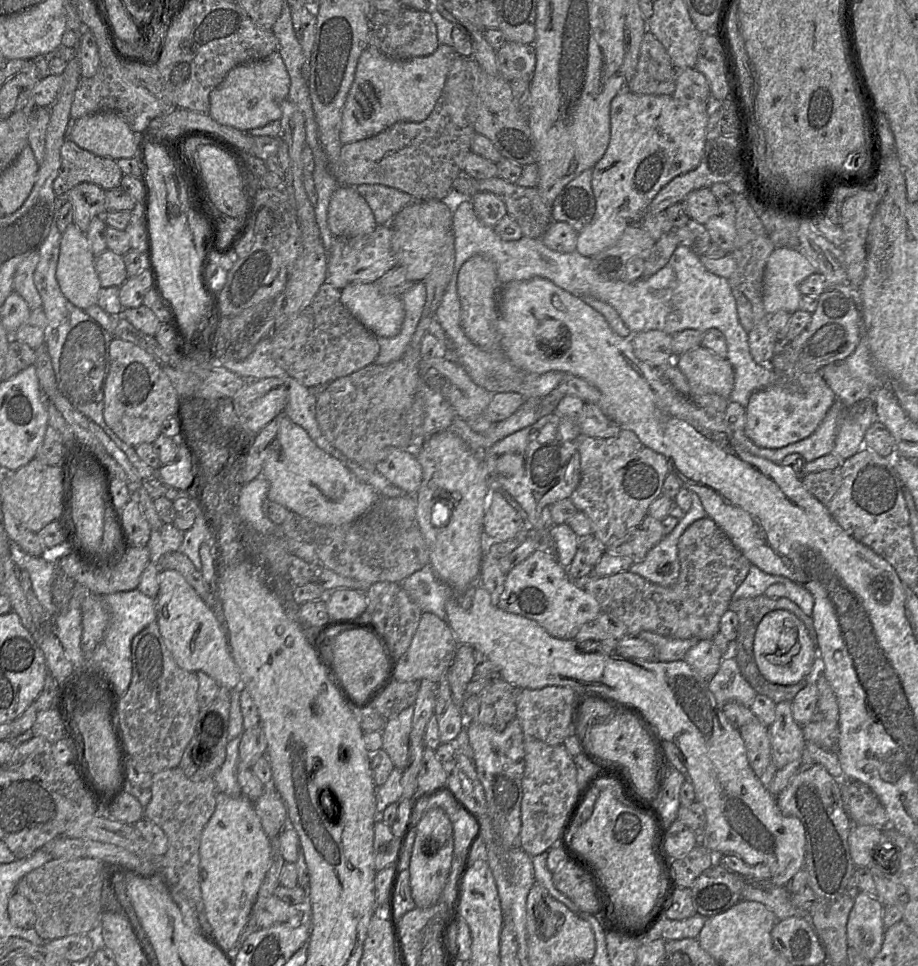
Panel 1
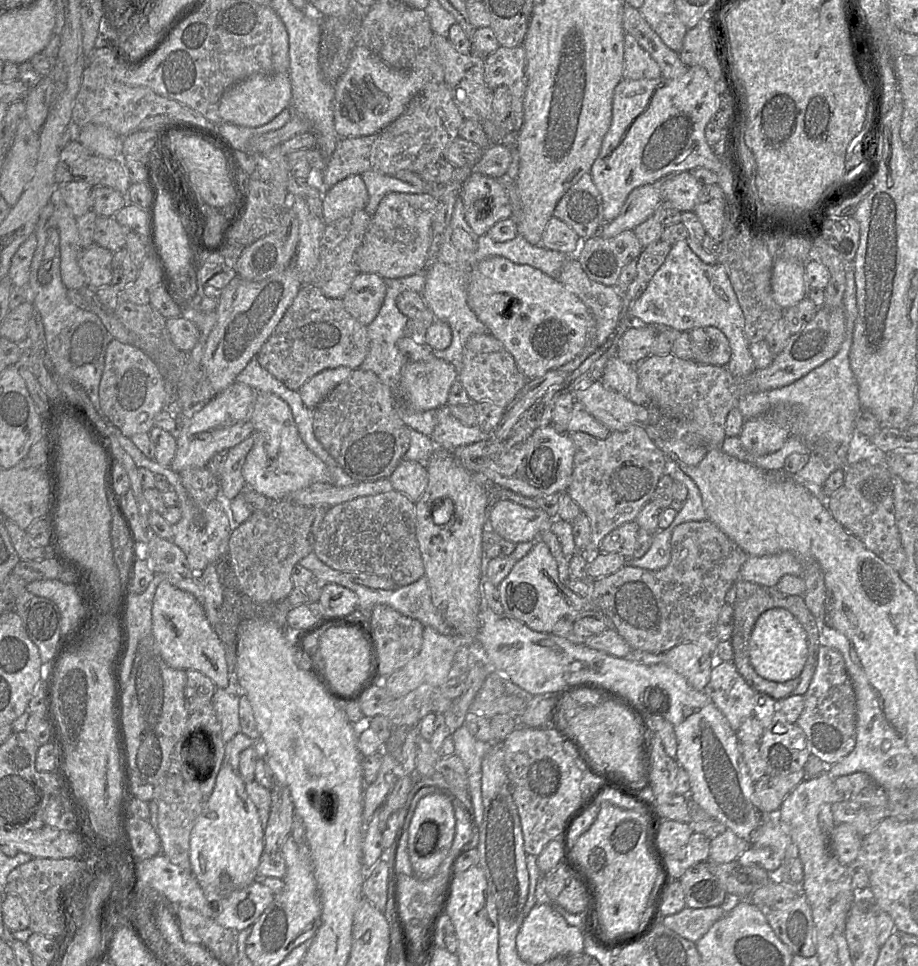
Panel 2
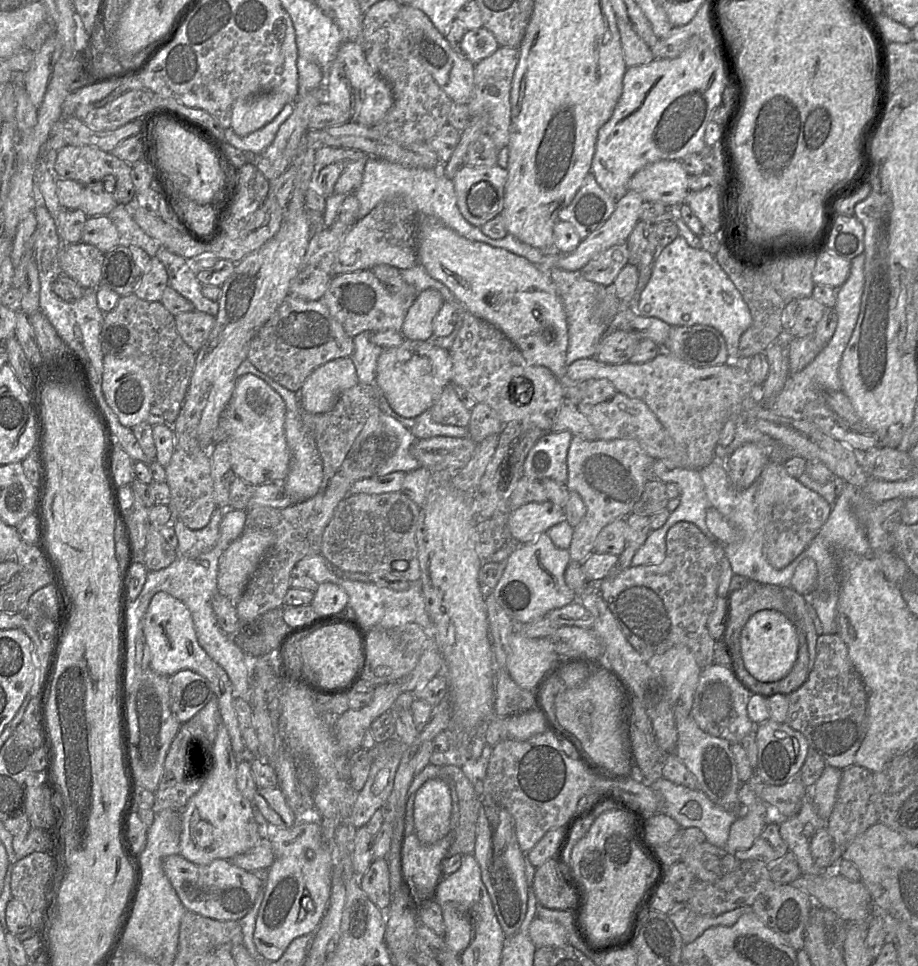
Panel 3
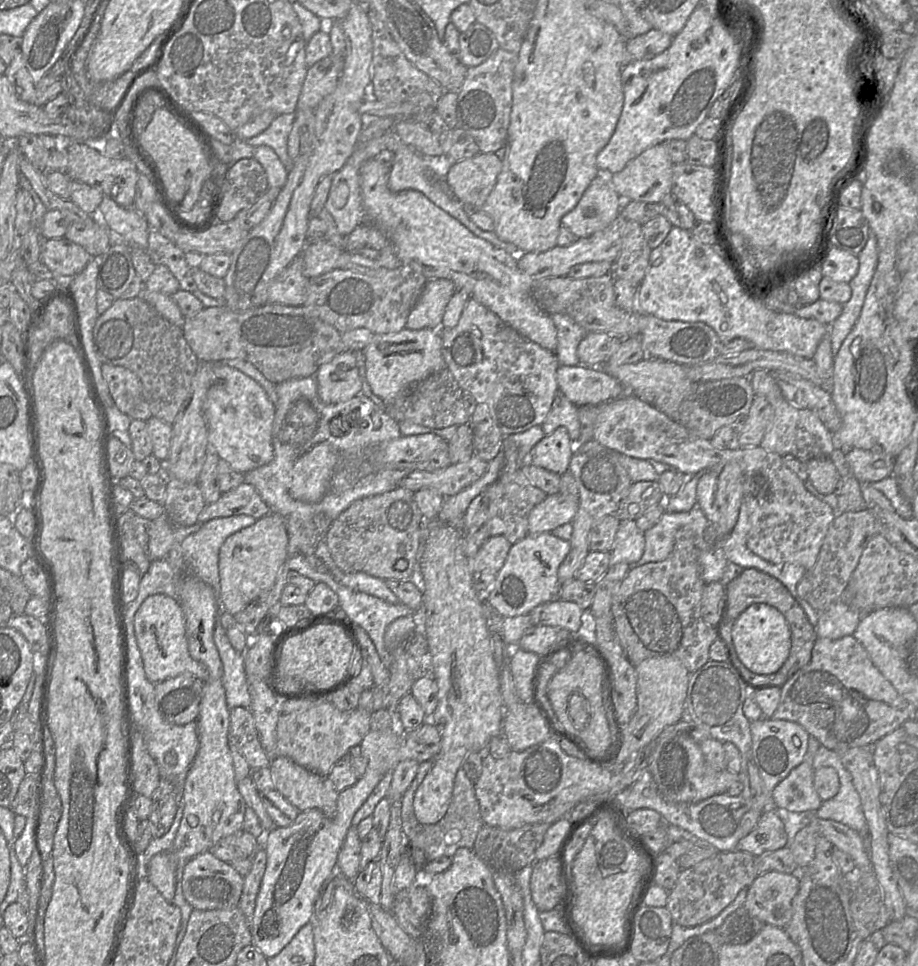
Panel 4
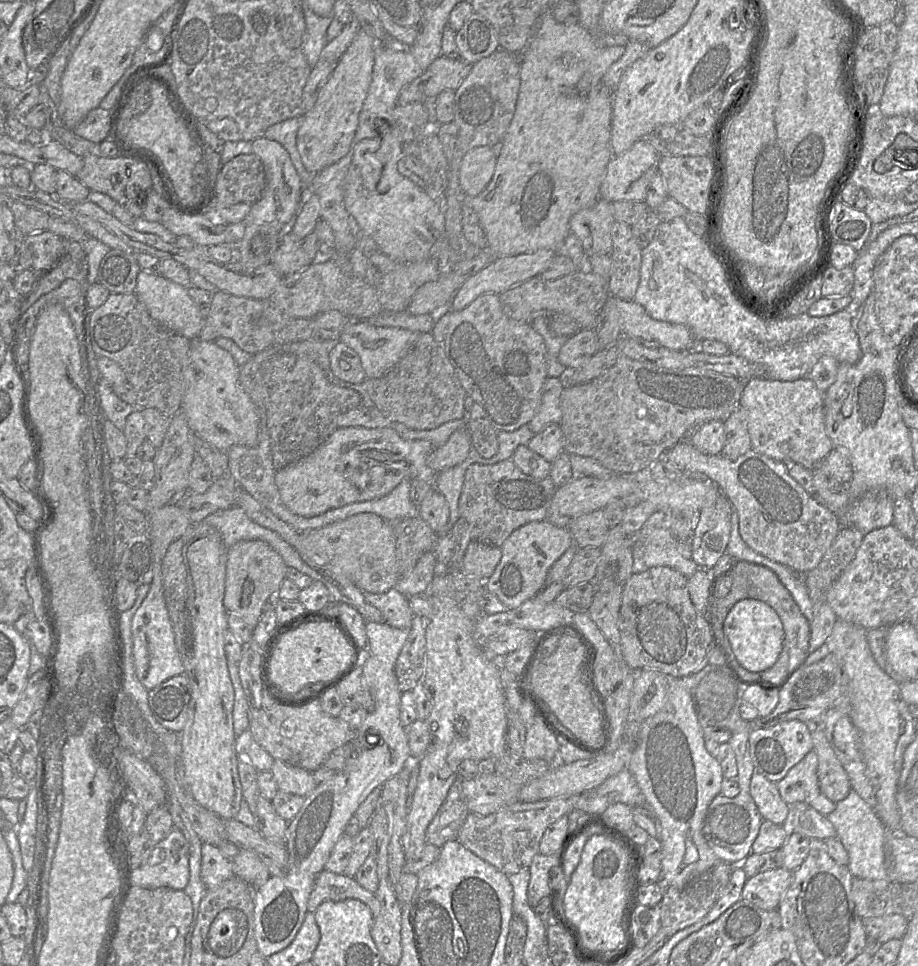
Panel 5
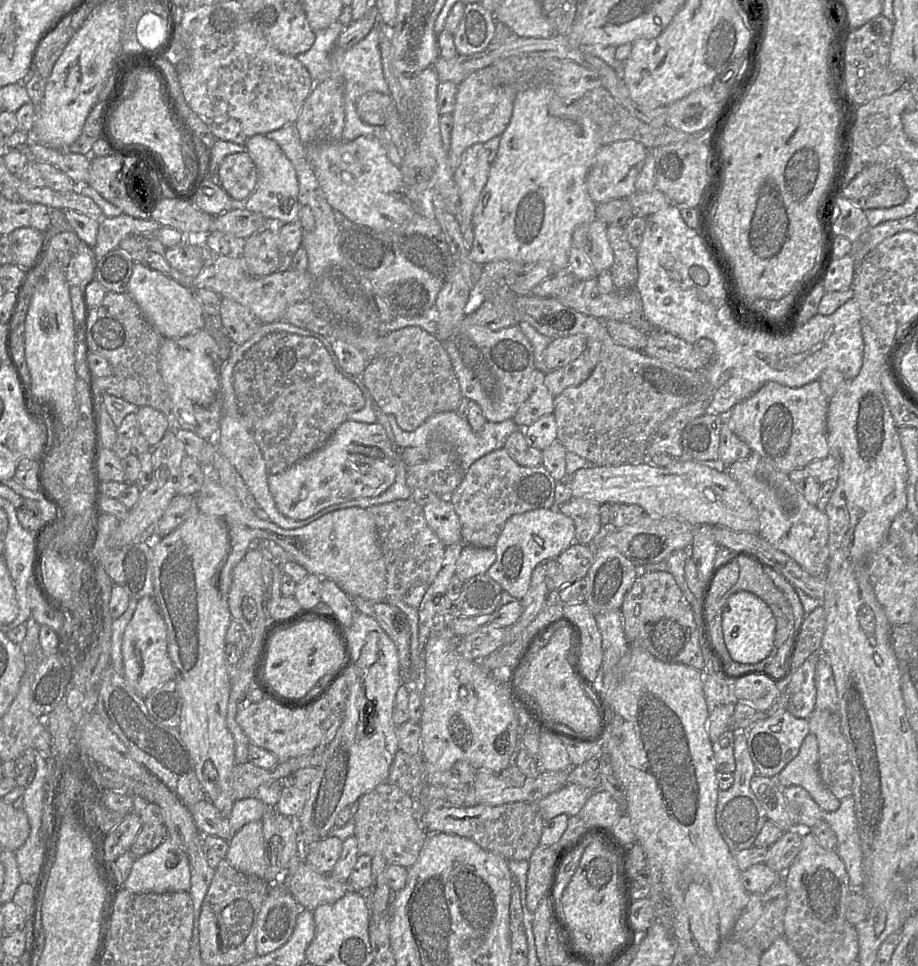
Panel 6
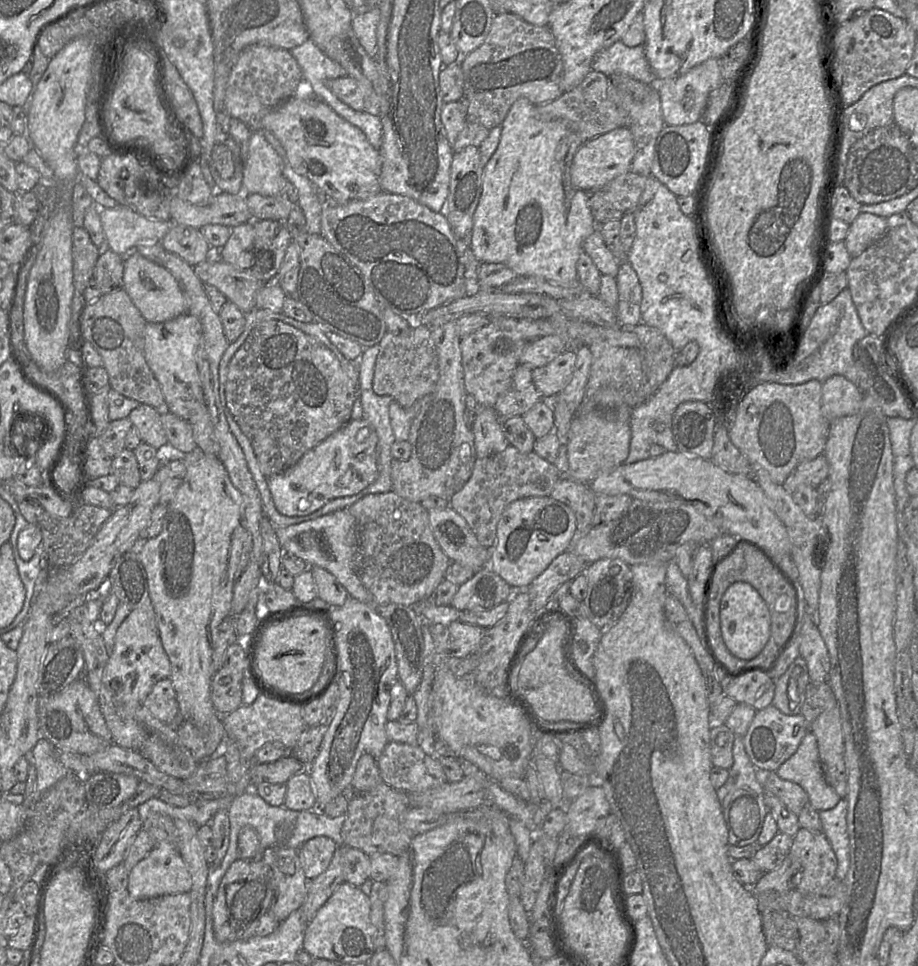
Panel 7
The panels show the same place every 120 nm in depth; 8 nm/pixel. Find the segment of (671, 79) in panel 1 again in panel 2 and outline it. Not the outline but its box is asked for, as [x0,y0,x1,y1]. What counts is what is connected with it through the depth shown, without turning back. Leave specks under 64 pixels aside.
[623,34,662,80]

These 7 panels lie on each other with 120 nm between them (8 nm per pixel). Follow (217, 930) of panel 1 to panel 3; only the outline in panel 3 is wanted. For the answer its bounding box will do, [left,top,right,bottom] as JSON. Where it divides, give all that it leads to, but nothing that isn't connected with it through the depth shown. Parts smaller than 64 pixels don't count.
[180,722,261,865]

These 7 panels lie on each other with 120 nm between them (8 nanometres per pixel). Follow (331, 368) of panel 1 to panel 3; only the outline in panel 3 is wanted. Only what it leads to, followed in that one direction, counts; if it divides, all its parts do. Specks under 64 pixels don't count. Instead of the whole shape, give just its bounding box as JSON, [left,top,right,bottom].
[247,294,353,392]

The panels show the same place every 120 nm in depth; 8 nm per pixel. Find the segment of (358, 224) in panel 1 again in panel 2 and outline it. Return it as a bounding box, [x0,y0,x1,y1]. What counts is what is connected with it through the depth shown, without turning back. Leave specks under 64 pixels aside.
[321,174,368,225]

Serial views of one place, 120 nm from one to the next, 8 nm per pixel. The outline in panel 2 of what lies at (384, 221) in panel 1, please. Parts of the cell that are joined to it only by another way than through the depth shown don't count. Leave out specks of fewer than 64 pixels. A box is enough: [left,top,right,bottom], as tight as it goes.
[362,171,422,216]

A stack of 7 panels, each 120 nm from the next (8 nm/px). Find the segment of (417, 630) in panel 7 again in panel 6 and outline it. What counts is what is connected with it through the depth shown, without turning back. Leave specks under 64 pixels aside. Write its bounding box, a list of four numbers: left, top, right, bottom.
[351,596,411,673]

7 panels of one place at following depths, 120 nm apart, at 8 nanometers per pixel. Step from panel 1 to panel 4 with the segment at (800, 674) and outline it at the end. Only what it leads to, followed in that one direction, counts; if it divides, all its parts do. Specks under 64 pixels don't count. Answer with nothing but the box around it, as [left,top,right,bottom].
[732,603,791,673]

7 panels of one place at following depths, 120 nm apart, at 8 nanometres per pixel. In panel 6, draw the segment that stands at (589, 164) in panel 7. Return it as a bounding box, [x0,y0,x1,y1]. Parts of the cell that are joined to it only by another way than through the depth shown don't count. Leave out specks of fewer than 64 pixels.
[586,139,647,204]

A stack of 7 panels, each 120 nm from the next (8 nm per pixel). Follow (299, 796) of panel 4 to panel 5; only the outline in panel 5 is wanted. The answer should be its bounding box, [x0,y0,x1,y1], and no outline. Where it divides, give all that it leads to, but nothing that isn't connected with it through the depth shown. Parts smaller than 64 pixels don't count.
[270,759,316,797]

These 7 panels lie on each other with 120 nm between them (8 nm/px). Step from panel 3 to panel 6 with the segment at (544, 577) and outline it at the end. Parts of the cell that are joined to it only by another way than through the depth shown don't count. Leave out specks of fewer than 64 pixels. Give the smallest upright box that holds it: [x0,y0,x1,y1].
[486,506,575,600]

